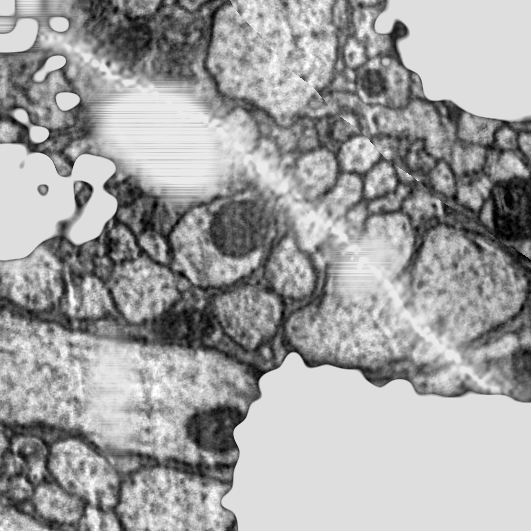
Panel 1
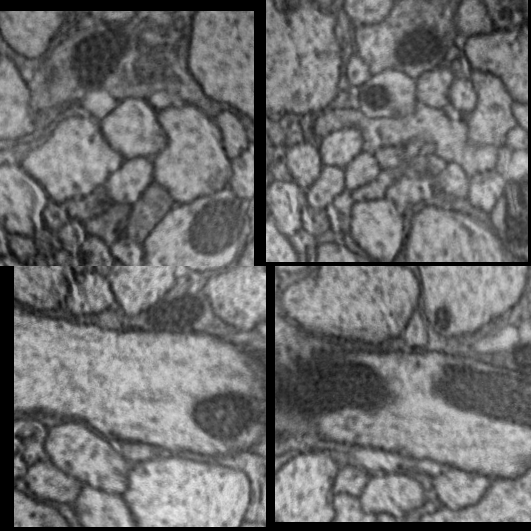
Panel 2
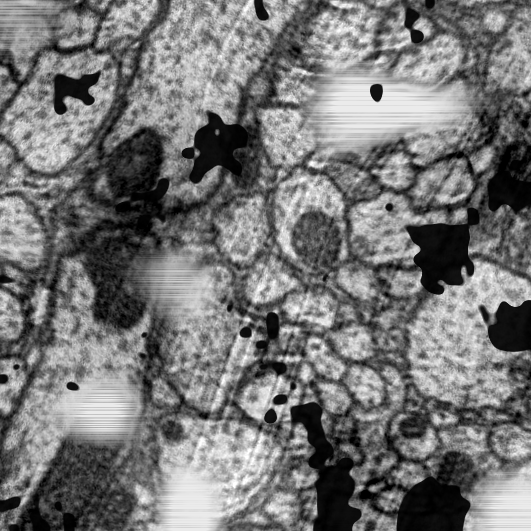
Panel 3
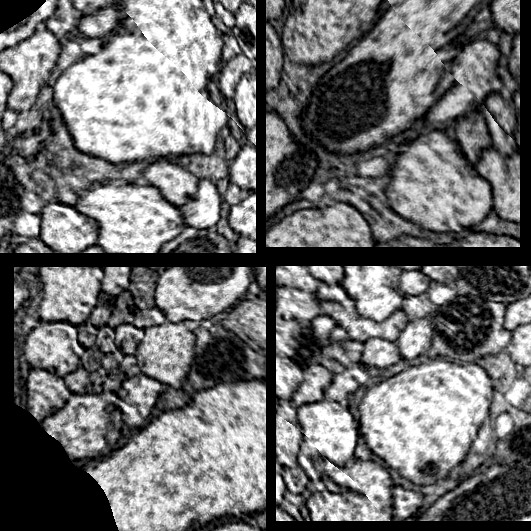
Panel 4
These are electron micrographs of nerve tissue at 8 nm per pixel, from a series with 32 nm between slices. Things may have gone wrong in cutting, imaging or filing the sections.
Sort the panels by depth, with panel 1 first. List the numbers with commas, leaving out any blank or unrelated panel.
1, 2, 3, 4

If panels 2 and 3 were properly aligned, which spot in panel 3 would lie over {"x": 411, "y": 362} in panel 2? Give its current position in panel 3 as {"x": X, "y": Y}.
{"x": 135, "y": 375}

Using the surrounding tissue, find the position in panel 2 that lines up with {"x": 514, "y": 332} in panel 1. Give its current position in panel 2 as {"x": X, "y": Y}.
{"x": 513, "y": 325}

